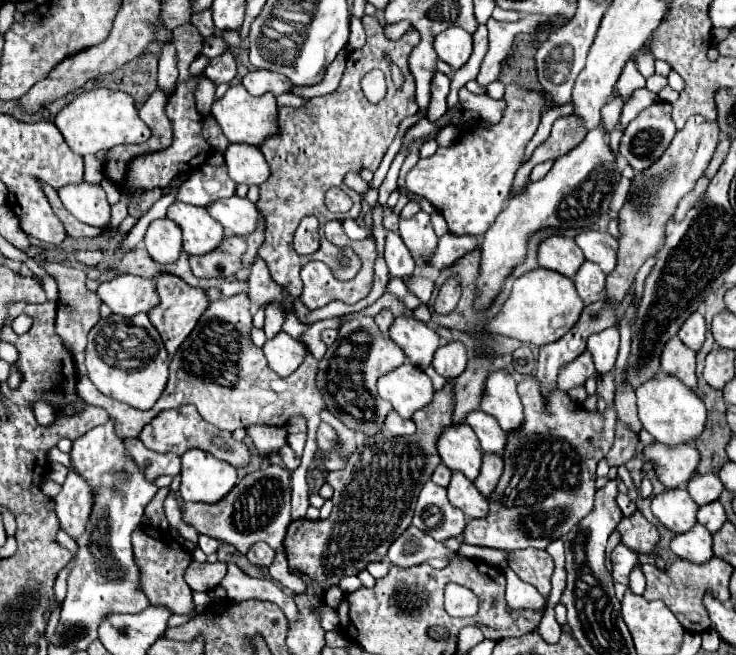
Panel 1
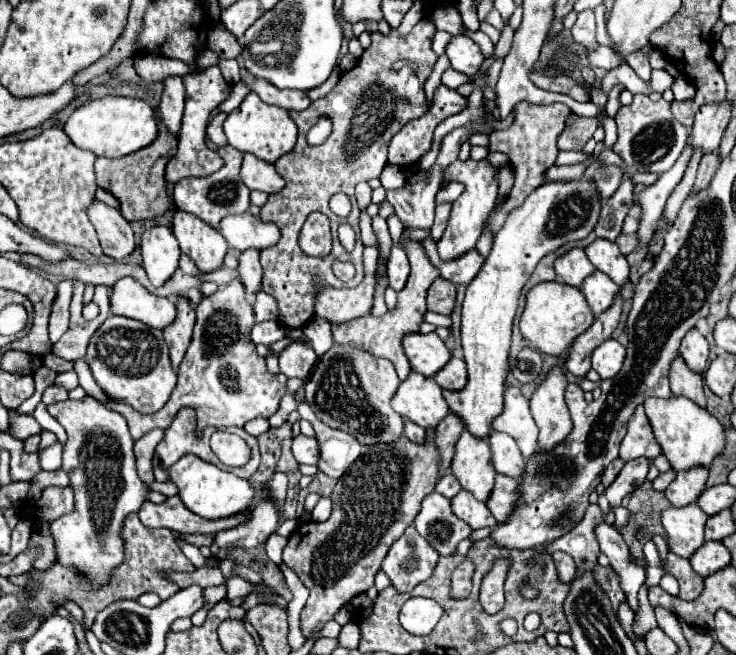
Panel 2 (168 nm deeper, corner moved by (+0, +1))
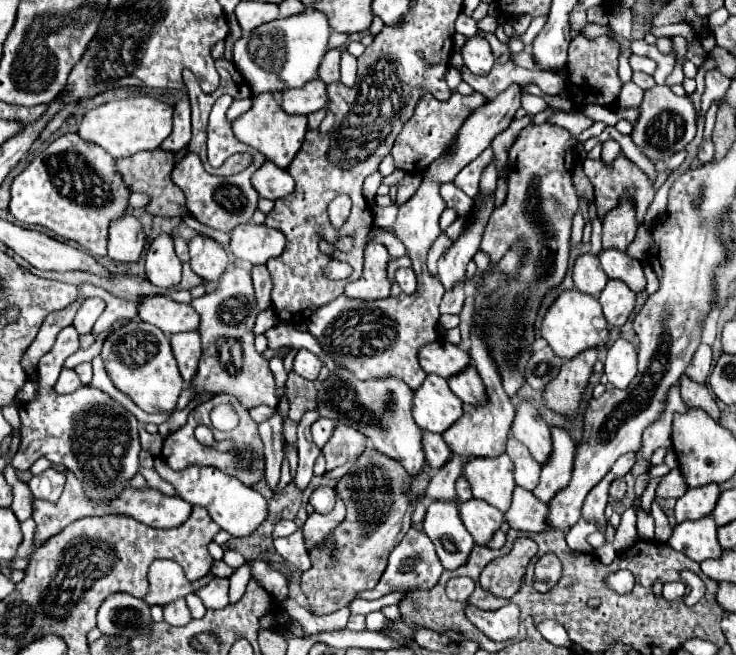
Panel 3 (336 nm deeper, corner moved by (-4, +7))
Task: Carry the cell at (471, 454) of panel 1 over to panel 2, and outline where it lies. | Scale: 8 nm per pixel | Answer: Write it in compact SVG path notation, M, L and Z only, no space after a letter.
M463 431L455 445L451 473L459 479L465 491L473 493L475 499L487 503L497 475L497 471L493 471L491 465L489 443L485 439L477 439L467 431Z

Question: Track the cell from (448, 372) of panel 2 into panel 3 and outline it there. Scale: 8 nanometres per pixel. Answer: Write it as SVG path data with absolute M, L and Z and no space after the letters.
M469 363L469 367L465 367L465 371L449 377L447 383L449 383L451 391L465 403L479 405L485 401L485 387L481 383L477 369L471 363Z

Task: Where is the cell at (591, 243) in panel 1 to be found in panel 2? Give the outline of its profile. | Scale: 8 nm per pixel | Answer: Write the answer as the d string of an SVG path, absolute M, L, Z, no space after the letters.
M595 239L587 249L585 249L589 261L595 265L597 271L609 275L619 287L629 283L629 263L625 255L621 255L619 247L607 239Z

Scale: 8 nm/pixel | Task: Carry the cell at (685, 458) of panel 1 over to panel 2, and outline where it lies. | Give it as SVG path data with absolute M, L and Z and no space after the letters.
M695 467L691 471L679 471L677 479L667 487L665 497L671 501L673 507L685 507L695 503L705 489L709 471L705 467Z

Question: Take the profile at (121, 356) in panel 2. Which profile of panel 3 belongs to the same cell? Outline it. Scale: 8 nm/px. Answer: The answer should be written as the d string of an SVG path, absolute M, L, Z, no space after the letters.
M127 321L119 329L113 329L103 343L101 357L105 361L107 375L113 385L133 399L137 407L147 413L171 411L179 399L183 389L183 377L177 369L177 361L173 357L167 335L155 325L143 321Z

